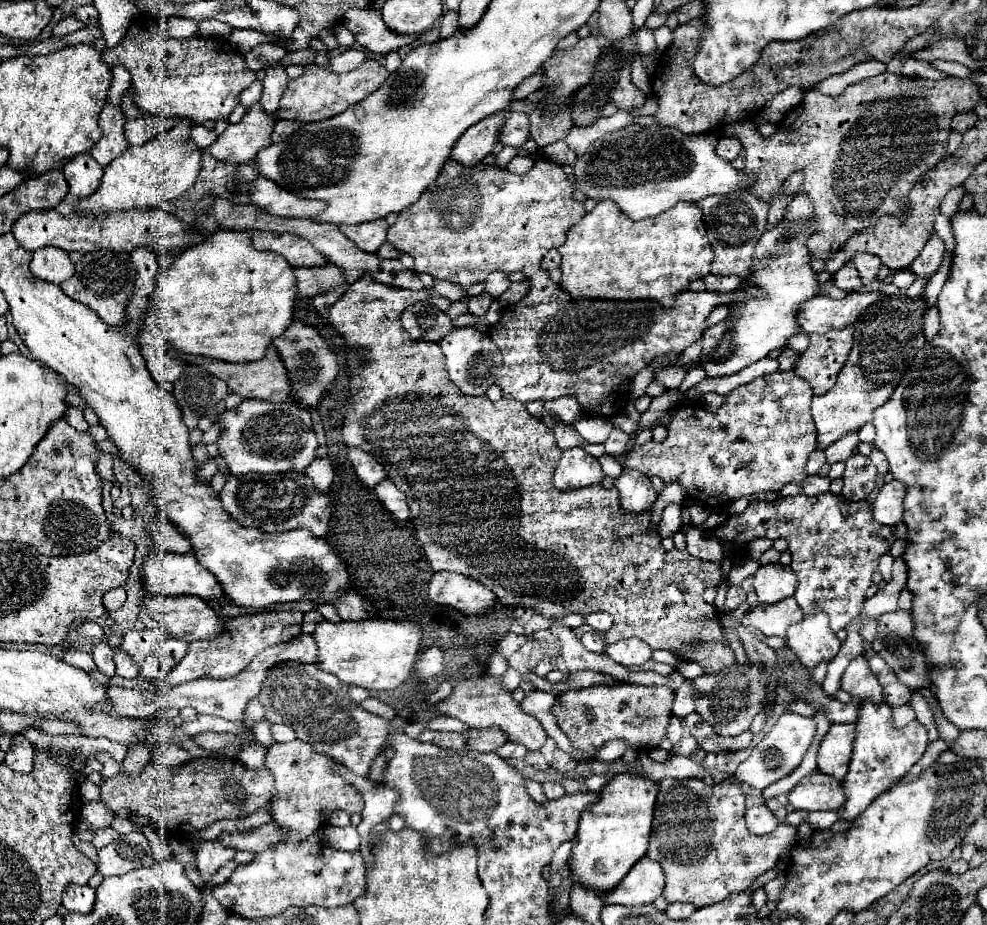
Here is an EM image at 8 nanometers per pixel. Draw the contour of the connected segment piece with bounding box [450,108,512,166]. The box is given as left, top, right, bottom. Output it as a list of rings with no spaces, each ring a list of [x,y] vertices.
[[[506,108],[506,110],[500,110],[498,114],[492,114],[490,118],[484,118],[478,124],[474,124],[454,144],[450,158],[460,164],[466,164],[466,166],[476,166],[478,162],[482,162],[482,158],[488,156],[492,152],[492,146],[498,142],[498,130],[502,130],[502,122],[506,122],[510,112],[512,110]]]

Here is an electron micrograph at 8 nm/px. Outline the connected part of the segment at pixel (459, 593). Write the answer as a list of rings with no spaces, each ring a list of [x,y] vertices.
[[[436,572],[430,580],[430,598],[436,604],[452,606],[462,614],[480,614],[496,600],[494,592],[458,572]]]

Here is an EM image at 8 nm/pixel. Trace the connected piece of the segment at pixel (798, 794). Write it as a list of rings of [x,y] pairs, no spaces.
[[[812,772],[804,776],[788,794],[788,802],[796,810],[816,812],[816,810],[838,810],[844,802],[842,784],[832,776],[822,772]]]

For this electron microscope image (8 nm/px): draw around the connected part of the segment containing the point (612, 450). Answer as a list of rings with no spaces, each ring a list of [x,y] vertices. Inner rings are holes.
[[[614,428],[609,434],[606,442],[604,442],[606,454],[610,454],[610,456],[626,454],[626,450],[628,450],[628,442],[630,442],[630,436],[619,428]]]

